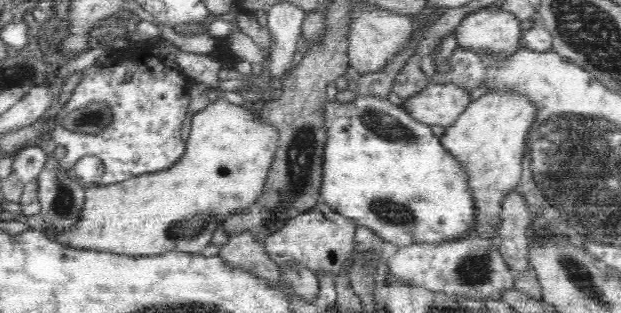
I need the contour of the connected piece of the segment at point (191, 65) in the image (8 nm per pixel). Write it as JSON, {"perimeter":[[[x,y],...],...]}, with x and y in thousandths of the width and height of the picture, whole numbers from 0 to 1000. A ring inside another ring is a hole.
{"perimeter":[[[293,163],[287,166],[287,179],[283,179],[283,198],[287,201],[291,227],[298,236],[301,249],[309,249],[317,262],[332,268],[335,288],[356,294],[348,288],[348,268],[357,259],[351,252],[351,230],[353,224],[357,224],[357,204],[356,198],[351,198],[351,188],[338,185],[335,176],[322,176],[316,169]]]}

